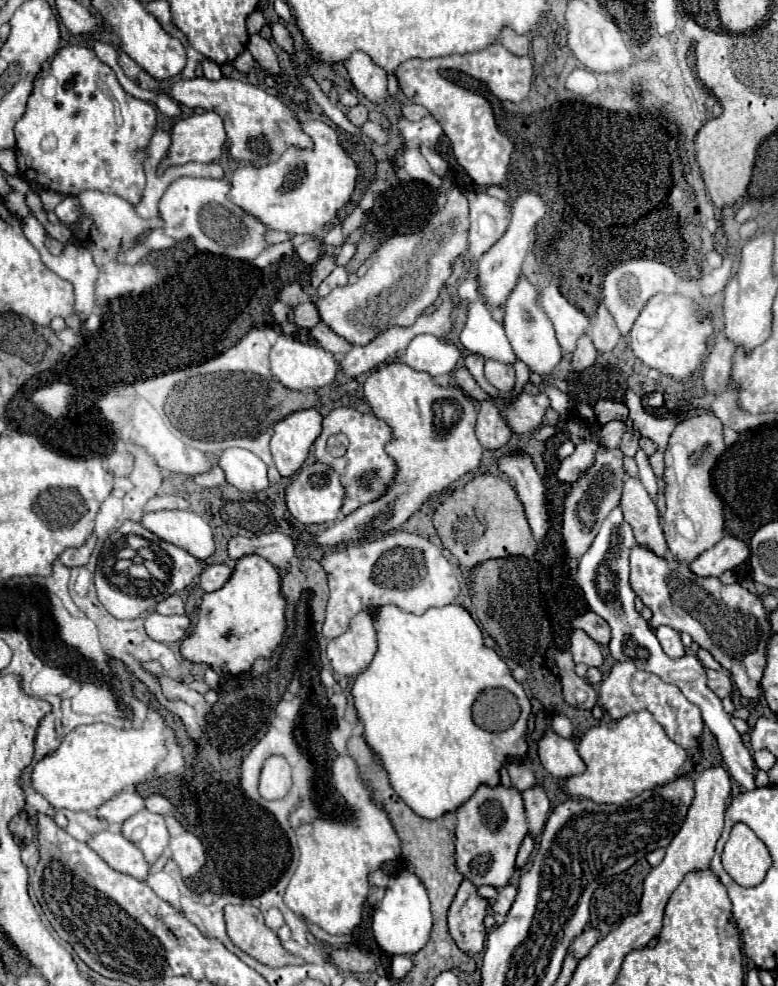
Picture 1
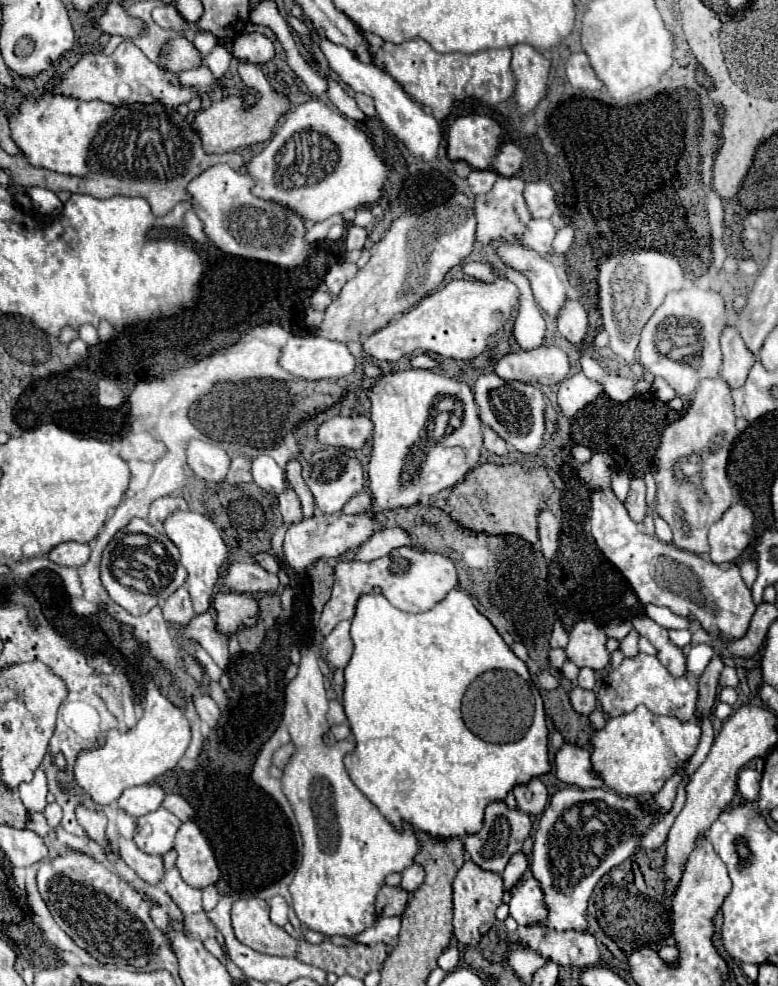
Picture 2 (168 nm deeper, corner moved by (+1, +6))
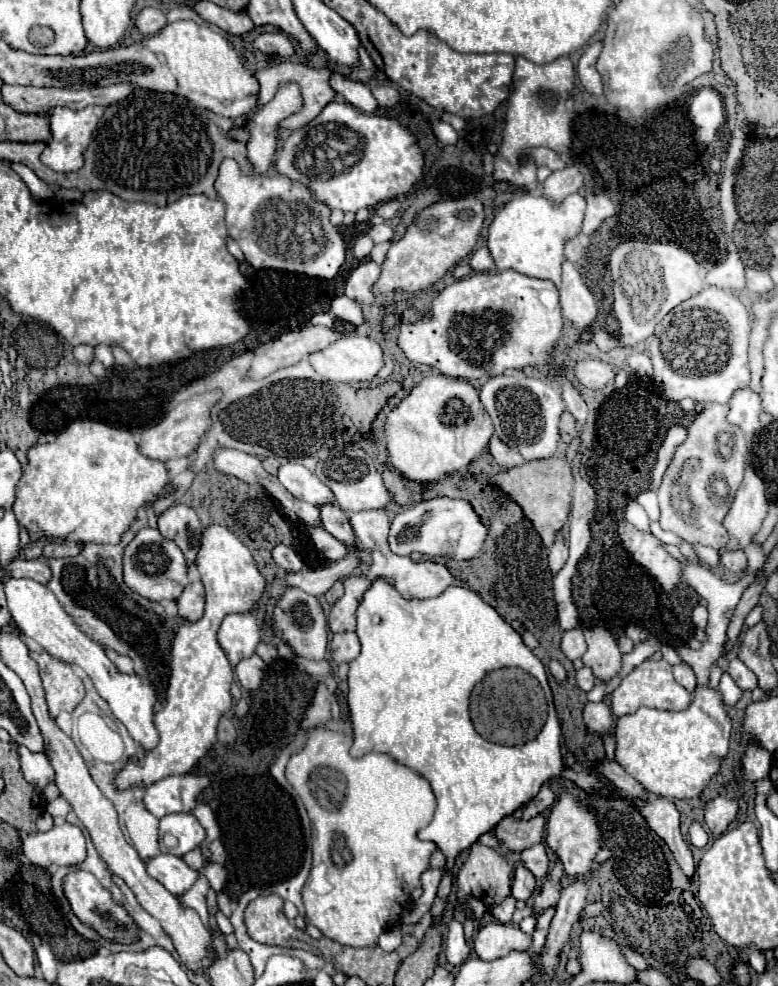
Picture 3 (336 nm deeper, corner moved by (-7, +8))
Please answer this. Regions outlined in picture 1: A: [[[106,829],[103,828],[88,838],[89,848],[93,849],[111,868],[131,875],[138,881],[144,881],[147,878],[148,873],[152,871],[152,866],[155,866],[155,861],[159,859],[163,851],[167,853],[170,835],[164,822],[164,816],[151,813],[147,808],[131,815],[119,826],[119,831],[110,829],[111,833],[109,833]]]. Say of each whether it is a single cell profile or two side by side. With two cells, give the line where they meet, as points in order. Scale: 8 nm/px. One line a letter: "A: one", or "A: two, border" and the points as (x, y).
A: two, border (119, 830), (136, 846), (151, 866)

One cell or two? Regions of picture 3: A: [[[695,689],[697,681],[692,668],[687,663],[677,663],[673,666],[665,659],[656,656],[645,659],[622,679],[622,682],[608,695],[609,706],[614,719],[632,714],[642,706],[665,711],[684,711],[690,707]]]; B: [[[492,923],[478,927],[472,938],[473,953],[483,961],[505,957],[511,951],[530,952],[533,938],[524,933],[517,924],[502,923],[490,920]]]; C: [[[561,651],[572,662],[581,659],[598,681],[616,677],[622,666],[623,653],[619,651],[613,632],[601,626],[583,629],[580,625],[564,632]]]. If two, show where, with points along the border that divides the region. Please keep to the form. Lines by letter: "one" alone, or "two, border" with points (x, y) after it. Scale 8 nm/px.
A: two, border (673, 666), (672, 673), (675, 680), (692, 692)
B: one
C: two, border (584, 629), (582, 633), (586, 648), (581, 654), (581, 658)

